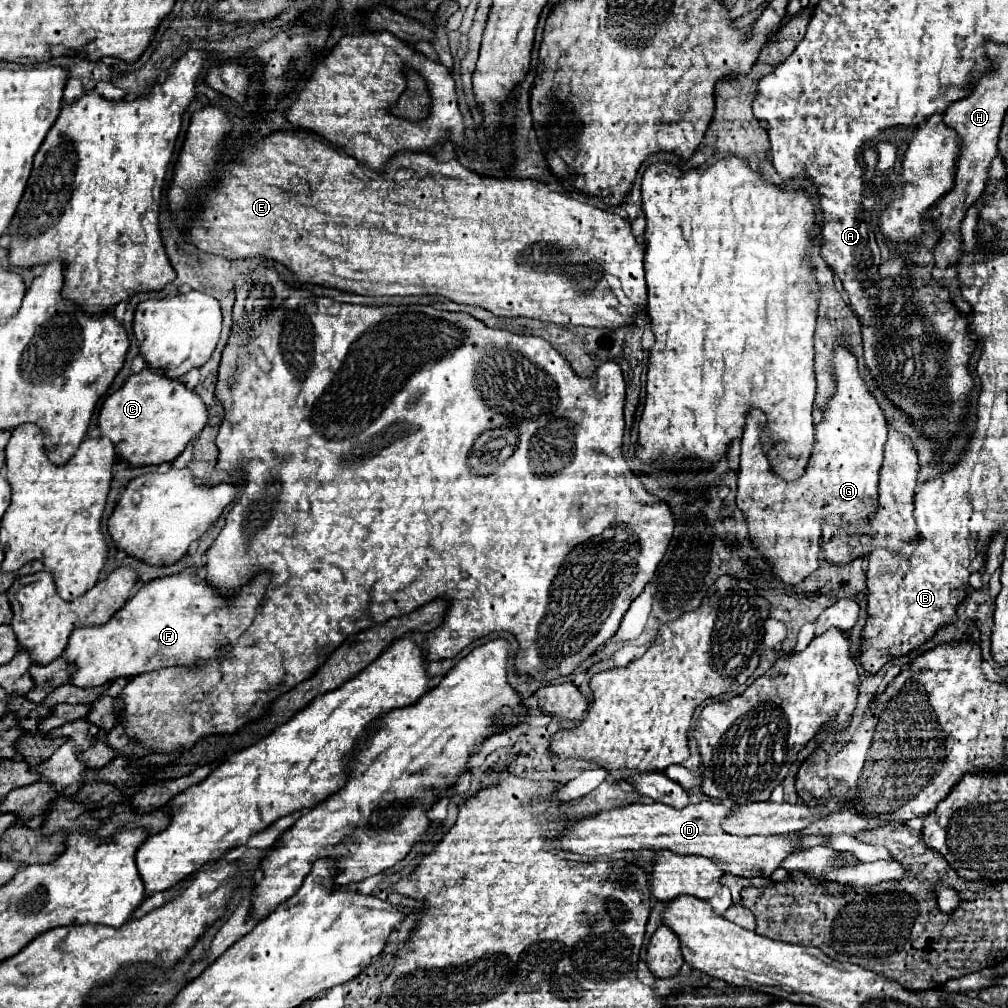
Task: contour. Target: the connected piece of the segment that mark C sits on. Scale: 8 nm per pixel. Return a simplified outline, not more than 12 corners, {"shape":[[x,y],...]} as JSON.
{"shape":[[142,369],[102,403],[98,429],[130,467],[172,463],[208,411]]}

